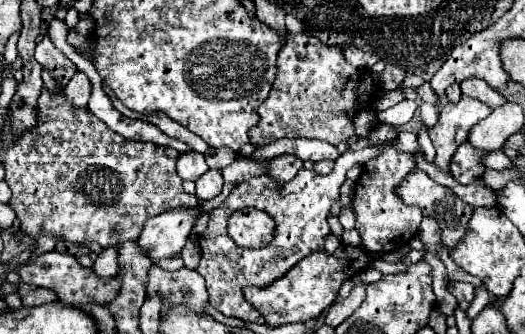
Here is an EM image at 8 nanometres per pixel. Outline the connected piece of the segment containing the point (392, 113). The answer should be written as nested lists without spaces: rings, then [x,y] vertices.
[[[400,101],[398,105],[386,109],[386,111],[378,111],[376,117],[378,121],[382,123],[388,123],[388,125],[394,125],[394,127],[400,127],[404,123],[408,123],[412,117],[414,117],[414,111],[416,111],[416,103],[414,101]]]

